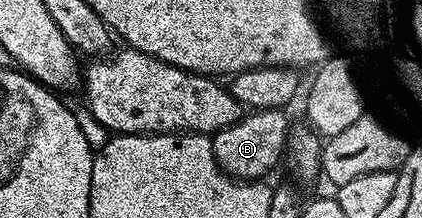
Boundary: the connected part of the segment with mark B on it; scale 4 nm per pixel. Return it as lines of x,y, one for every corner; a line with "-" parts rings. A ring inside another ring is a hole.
279,109
248,111
230,127
211,134
214,159
220,170
239,182
259,181
267,178
267,173
279,163
280,156
285,156
286,153
286,144
290,139
286,113

